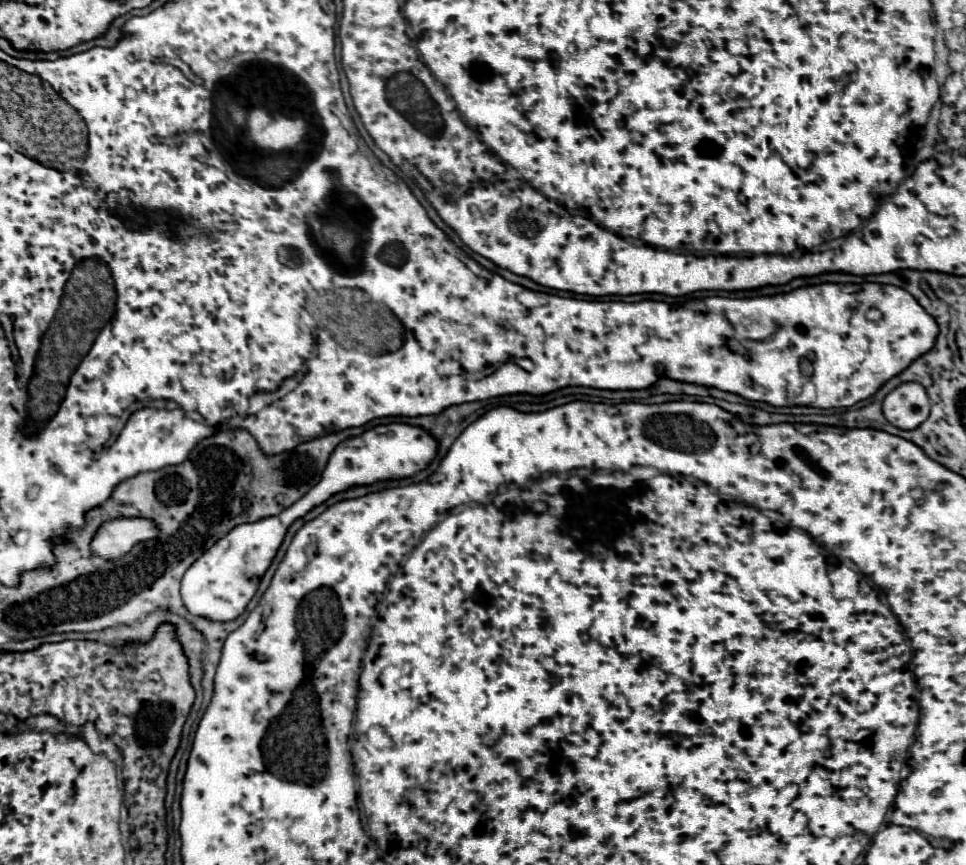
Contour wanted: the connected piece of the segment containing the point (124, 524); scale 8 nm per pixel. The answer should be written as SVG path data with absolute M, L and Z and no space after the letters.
M115 519L101 525L91 551L105 561L125 555L135 543L157 537L157 527L147 519Z

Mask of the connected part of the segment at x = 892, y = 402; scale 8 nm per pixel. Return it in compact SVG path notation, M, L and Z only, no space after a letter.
M903 383L883 399L885 419L897 429L915 429L929 417L931 401L919 383Z

